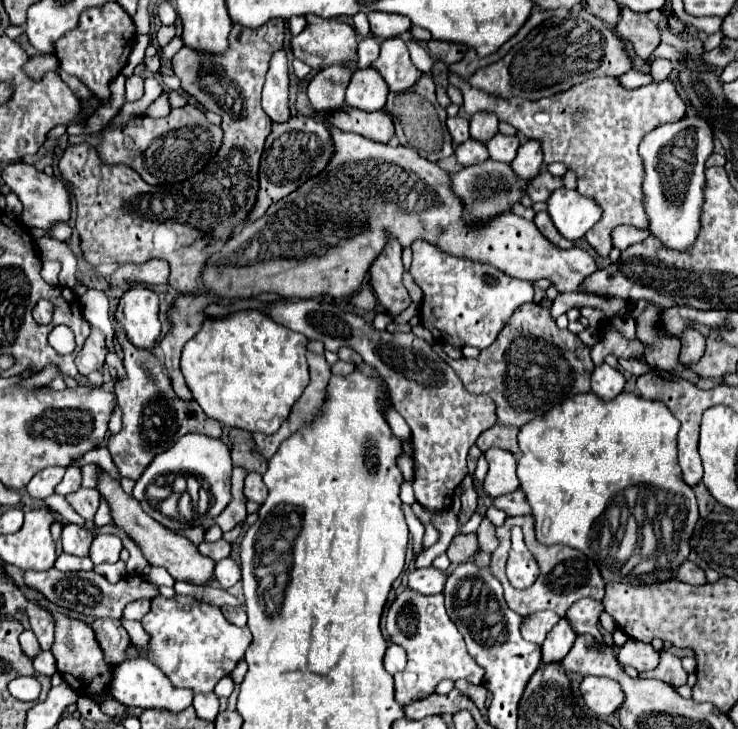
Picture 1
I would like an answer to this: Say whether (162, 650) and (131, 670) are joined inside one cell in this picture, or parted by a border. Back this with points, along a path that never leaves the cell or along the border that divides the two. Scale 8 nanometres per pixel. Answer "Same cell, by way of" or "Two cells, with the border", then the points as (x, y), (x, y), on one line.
Two cells, with the border (136, 657), (147, 659), (150, 663), (153, 663), (166, 675), (174, 687), (188, 688), (194, 690), (195, 694)

